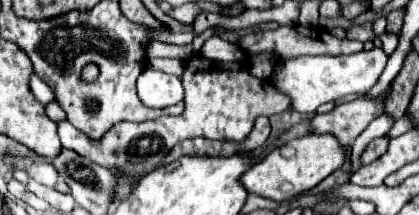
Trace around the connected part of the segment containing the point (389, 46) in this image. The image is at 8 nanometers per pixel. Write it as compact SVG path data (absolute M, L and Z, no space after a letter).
M384 32L380 35L380 40L382 42L382 48L384 52L390 56L398 45L398 37L392 33Z

